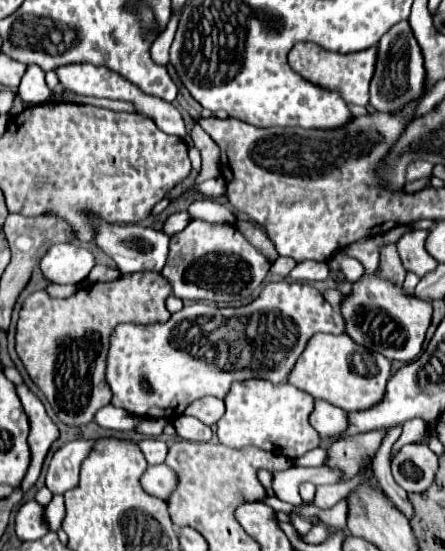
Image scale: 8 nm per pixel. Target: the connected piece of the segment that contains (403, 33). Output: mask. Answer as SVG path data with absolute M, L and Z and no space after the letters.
M401 20L393 28L389 28L377 44L377 62L369 88L369 104L379 112L395 112L399 110L399 98L417 98L423 92L423 80L423 54L409 22Z

